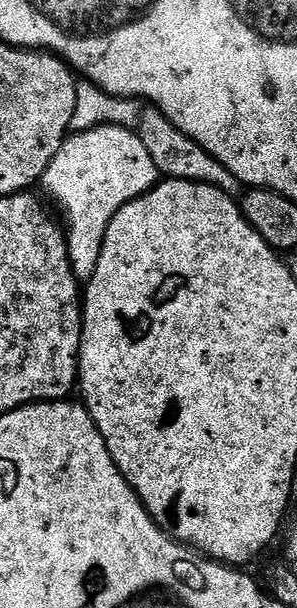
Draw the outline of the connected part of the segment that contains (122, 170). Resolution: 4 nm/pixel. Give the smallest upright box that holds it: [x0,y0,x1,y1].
[40,126,159,283]

